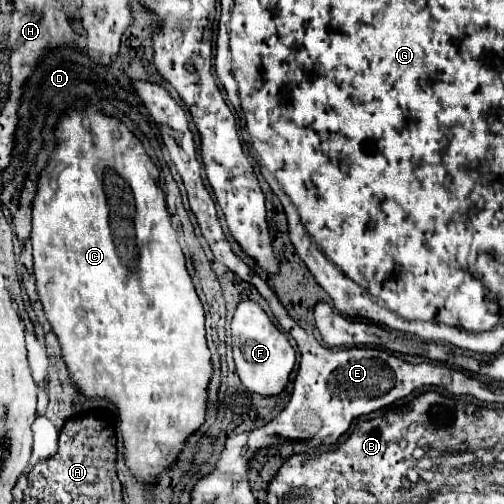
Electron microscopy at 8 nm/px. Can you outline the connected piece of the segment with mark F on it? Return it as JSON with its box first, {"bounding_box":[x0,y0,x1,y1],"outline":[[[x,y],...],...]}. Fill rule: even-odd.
{"bounding_box":[231,301,295,397],"outline":[[[241,301],[231,321],[231,337],[233,337],[233,359],[237,365],[237,373],[241,383],[257,395],[269,397],[279,395],[289,381],[289,375],[295,365],[295,349],[291,347],[287,335],[273,325],[267,313],[253,301]]]}

